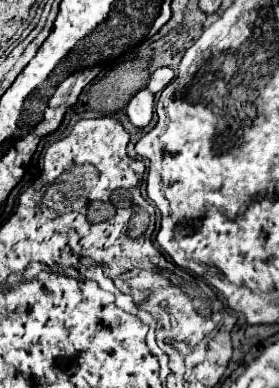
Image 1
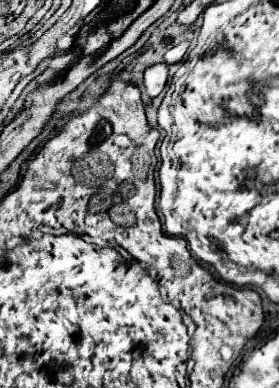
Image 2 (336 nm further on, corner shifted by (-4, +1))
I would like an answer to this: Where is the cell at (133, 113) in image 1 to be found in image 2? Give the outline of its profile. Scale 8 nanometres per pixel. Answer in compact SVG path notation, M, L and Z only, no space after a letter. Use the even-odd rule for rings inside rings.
M155 64L155 66L149 66L145 70L143 88L145 88L149 98L155 98L157 94L161 94L161 90L167 84L167 74L169 74L169 66L167 64Z

